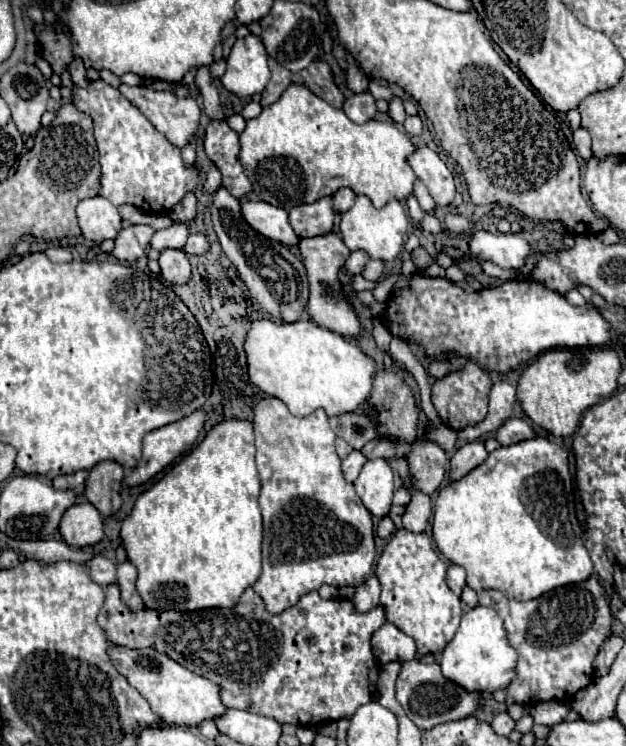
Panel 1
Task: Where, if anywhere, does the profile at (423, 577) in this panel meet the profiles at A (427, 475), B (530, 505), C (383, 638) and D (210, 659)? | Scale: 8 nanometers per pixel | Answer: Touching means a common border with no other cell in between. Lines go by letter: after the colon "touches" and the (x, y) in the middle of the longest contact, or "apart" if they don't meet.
A: apart
B: touches (439, 552)
C: touches (406, 634)
D: touches (383, 612)

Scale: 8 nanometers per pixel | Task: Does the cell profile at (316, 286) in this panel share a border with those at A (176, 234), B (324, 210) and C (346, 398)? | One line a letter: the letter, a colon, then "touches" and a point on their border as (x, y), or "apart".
A: apart
B: touches (318, 235)
C: touches (329, 329)

